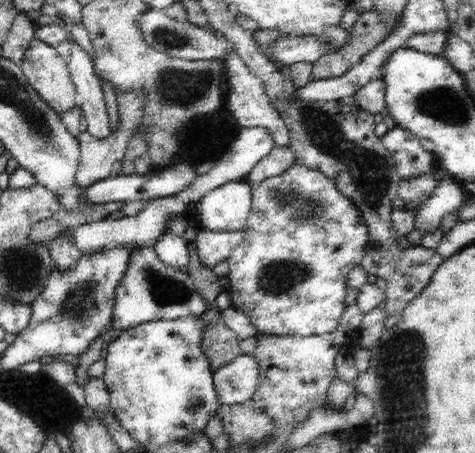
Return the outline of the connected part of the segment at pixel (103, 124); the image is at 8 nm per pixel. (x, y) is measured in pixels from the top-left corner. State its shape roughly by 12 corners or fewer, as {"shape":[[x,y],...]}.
{"shape":[[71,44],[68,70],[87,131],[98,140],[112,134],[100,79],[92,59]]}

